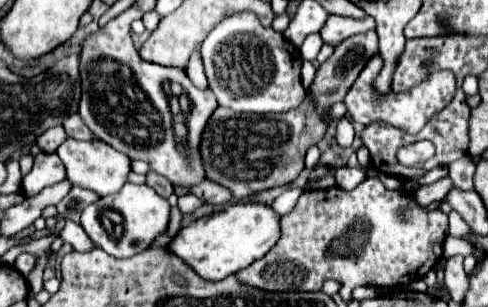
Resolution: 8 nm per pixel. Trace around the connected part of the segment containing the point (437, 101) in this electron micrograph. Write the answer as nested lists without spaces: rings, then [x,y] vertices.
[[[374,55],[368,61],[368,65],[362,69],[360,77],[350,87],[350,91],[348,91],[346,99],[344,99],[344,103],[348,105],[348,115],[358,125],[370,125],[374,121],[384,121],[384,123],[390,123],[390,125],[394,125],[394,127],[398,127],[402,131],[418,133],[434,113],[442,111],[452,101],[452,97],[456,93],[456,77],[454,77],[454,73],[450,73],[450,71],[436,71],[430,77],[426,77],[420,85],[414,85],[408,91],[380,95],[374,89],[374,77],[378,77],[382,66],[382,57]]]

